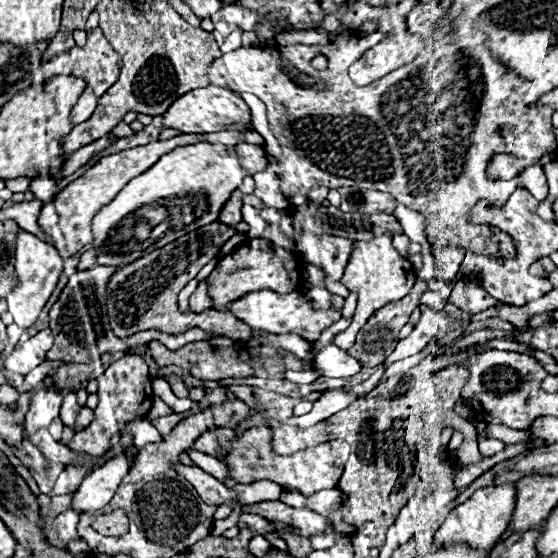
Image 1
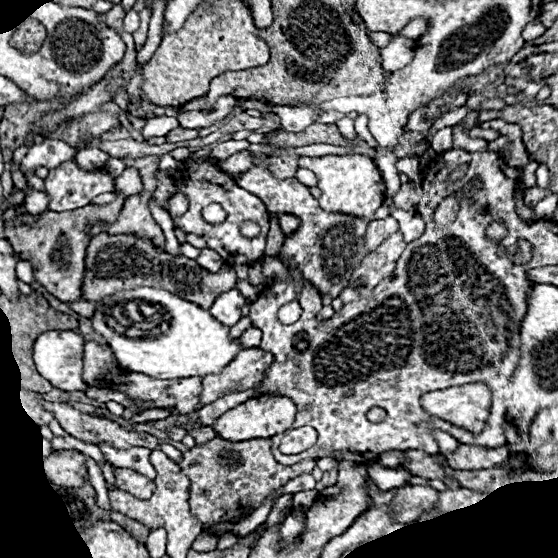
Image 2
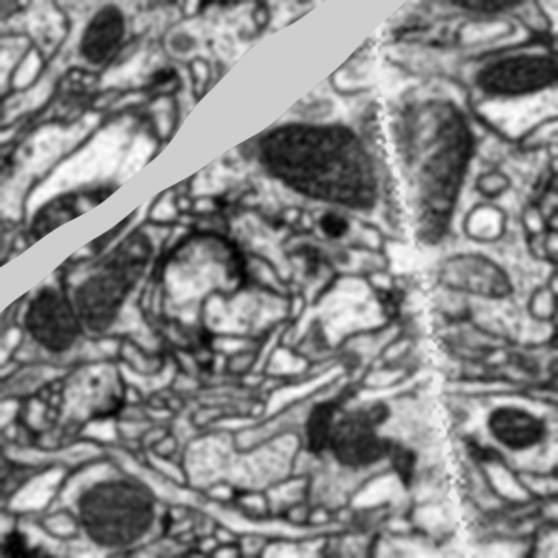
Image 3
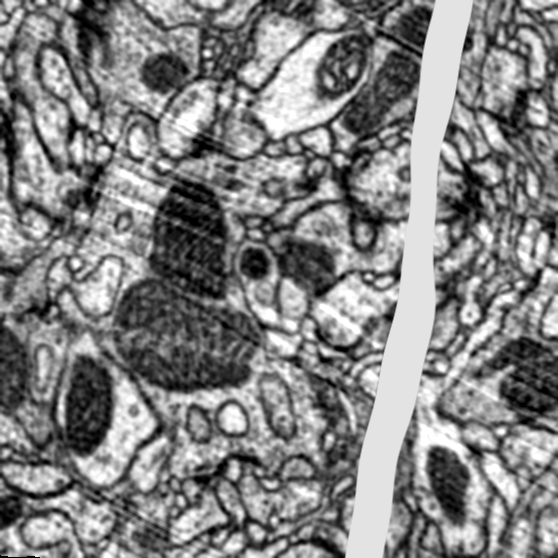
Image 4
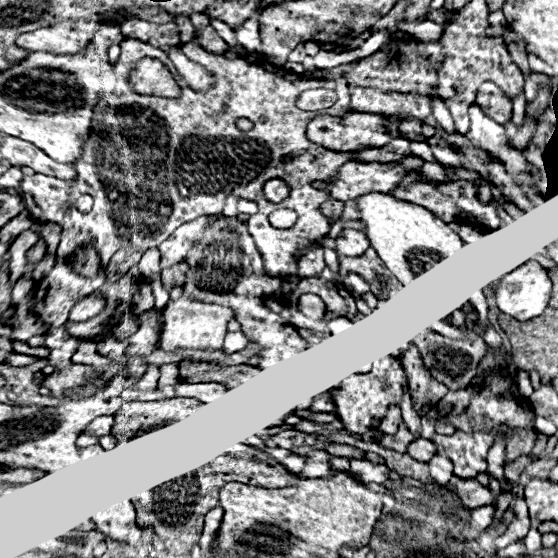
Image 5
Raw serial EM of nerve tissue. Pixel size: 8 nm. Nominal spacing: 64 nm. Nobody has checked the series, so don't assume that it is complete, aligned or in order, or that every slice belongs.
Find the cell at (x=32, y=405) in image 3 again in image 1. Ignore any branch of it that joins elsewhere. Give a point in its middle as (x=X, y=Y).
(x=70, y=407)

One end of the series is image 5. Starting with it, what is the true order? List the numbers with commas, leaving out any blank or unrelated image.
5, 2, 4, 3, 1

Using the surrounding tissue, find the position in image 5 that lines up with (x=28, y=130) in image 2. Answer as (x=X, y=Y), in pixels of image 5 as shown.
(x=483, y=523)

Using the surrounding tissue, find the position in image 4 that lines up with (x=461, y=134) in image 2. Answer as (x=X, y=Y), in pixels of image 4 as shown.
(x=334, y=428)

